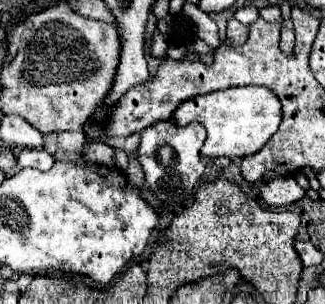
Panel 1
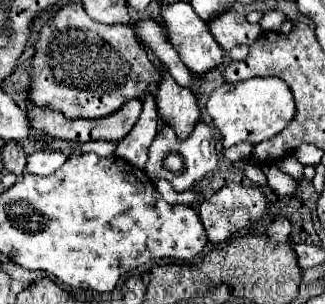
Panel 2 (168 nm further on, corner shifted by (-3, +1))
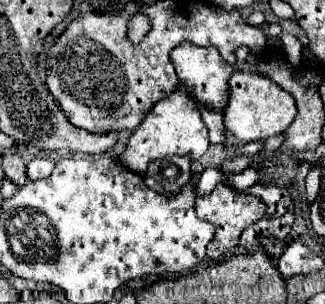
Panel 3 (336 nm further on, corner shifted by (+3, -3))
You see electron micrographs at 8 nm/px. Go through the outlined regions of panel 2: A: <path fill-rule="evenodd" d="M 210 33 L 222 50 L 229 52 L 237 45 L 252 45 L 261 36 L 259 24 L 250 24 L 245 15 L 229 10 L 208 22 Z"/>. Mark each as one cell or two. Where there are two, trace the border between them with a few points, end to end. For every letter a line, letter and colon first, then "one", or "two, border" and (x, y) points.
A: one

